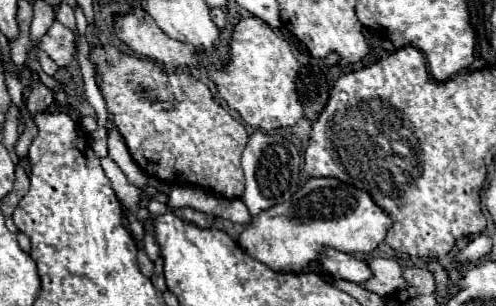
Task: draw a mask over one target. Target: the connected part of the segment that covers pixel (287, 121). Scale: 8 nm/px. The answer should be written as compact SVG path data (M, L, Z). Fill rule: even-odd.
M251 16L239 20L231 38L231 62L223 70L209 70L209 78L219 86L217 96L235 108L241 118L263 132L273 132L281 126L295 126L303 116L303 106L297 98L295 80L299 62L287 40L275 34L261 18Z

